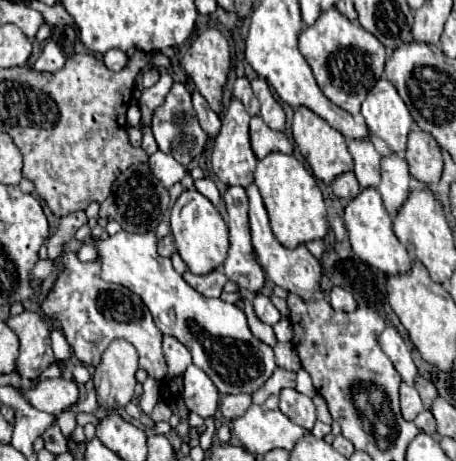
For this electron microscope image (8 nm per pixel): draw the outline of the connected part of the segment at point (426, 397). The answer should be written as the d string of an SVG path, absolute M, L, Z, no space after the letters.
M417 375L417 377L415 377L415 389L419 391L419 395L421 395L425 407L429 409L433 397L437 397L437 389L435 389L435 385L433 385L431 381L427 381L427 379L423 379L421 375Z

